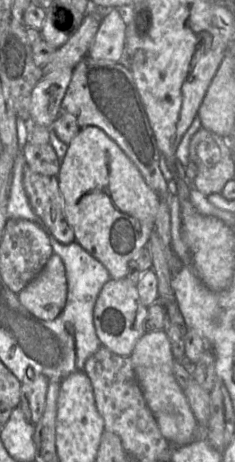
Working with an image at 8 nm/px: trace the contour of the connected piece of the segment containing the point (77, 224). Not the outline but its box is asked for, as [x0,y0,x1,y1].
[57,126,161,280]

